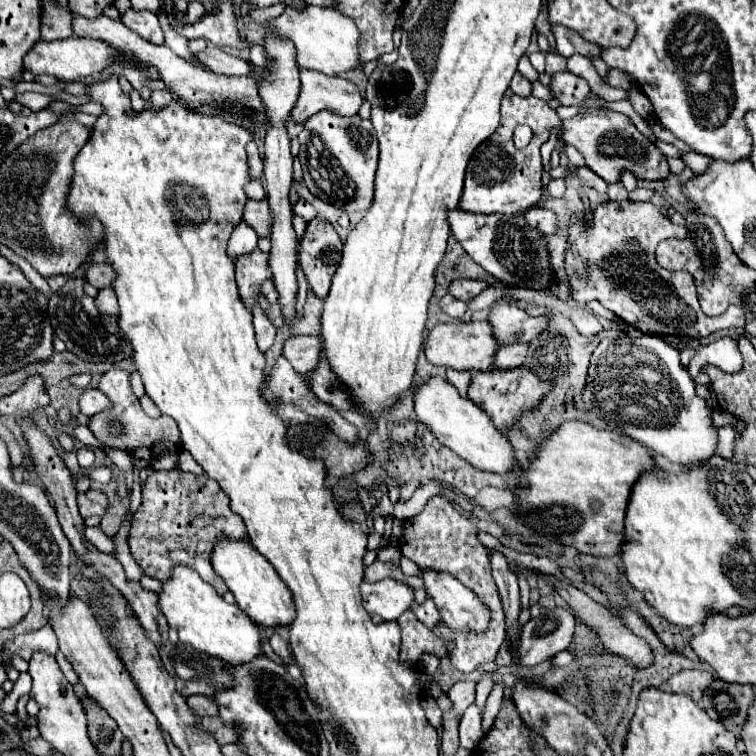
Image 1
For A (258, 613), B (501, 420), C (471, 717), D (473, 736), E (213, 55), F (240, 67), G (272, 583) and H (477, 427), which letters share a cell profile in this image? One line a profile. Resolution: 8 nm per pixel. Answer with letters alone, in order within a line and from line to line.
A G
B
C D
E F
H

